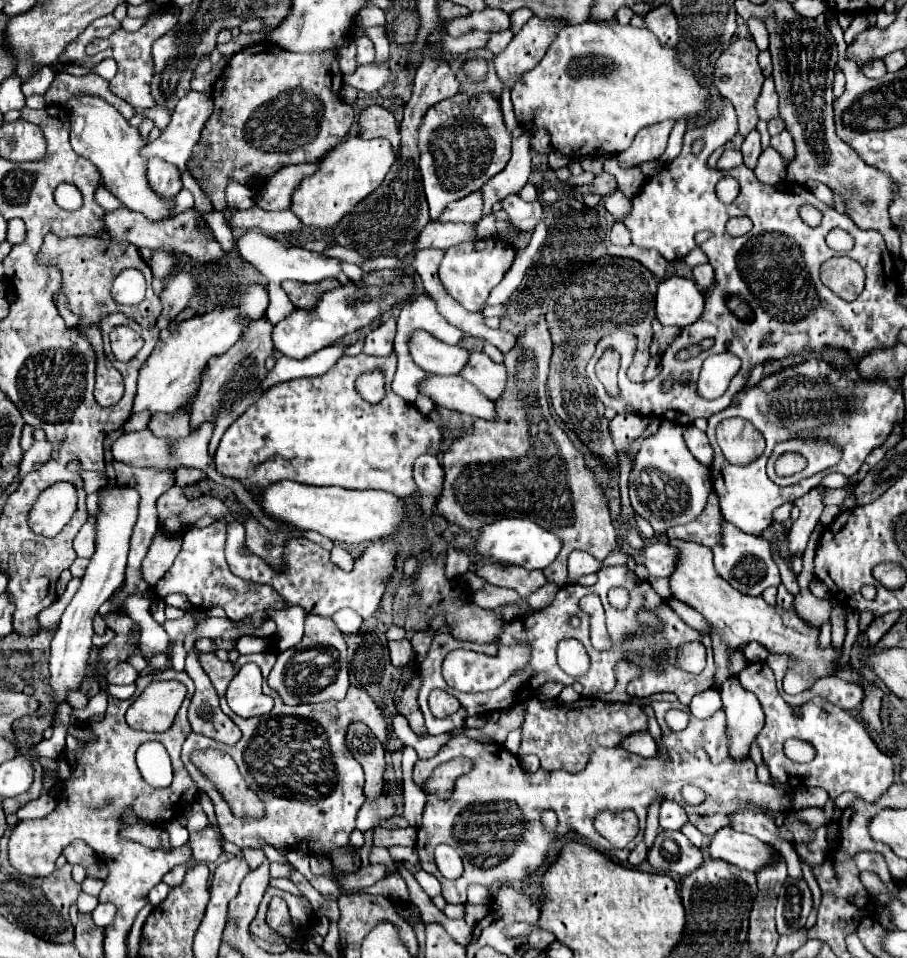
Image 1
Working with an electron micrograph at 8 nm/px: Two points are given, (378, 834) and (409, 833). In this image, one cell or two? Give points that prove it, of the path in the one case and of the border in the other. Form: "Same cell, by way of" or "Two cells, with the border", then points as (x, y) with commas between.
Same cell, by way of (387, 841)

